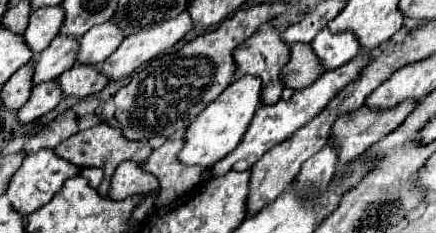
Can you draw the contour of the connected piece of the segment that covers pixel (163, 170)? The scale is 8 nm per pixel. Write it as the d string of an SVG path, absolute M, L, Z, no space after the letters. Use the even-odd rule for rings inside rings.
M172 139L166 141L162 147L154 149L148 161L142 163L142 167L156 175L160 181L160 193L156 197L156 207L168 205L172 199L180 197L188 189L192 189L196 183L202 181L204 169L200 167L186 167L180 165L178 151L184 147L184 139ZM174 191L174 193L164 193Z

